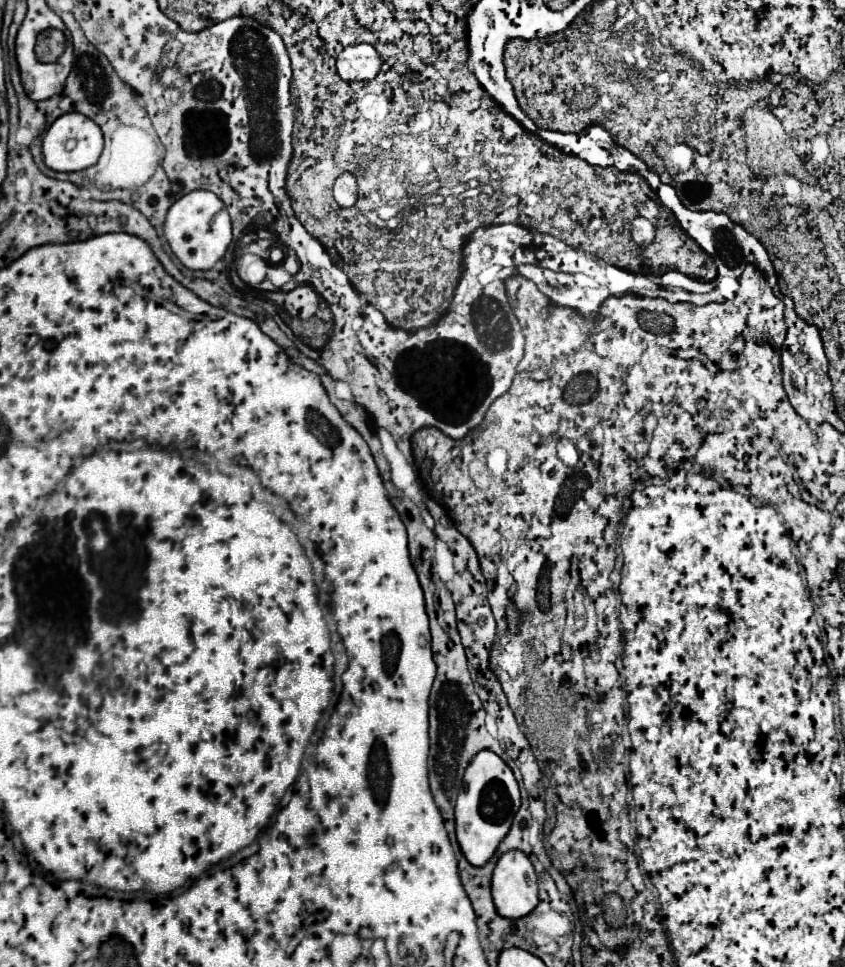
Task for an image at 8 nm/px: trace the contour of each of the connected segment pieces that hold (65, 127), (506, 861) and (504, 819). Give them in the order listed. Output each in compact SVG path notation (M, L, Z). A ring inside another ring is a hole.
M64 113L62 117L58 117L52 127L48 129L44 141L42 141L42 155L44 155L44 163L54 169L54 171L80 171L80 169L86 169L90 165L94 165L102 153L102 131L100 127L84 117L82 113ZM68 139L74 139L76 141L76 147L72 151L68 151L64 147L64 143Z
M520 851L504 853L492 875L492 899L496 911L508 919L520 919L538 905L538 879L530 859Z
M480 751L464 773L464 783L456 799L456 839L458 845L474 867L482 867L494 855L506 833L510 831L512 819L520 809L520 789L512 769L492 751Z

